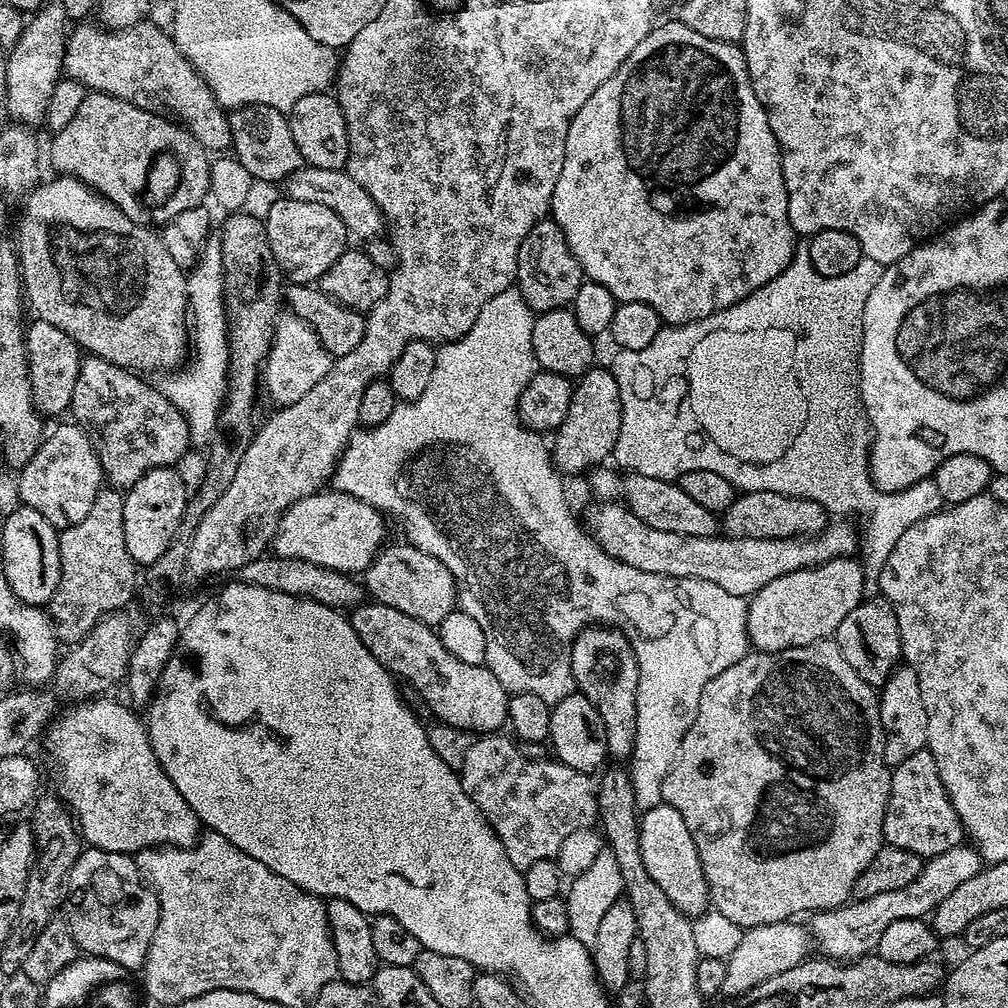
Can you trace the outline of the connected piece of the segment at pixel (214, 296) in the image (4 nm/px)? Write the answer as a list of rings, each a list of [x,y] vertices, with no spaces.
[[[209,239],[204,245],[204,251],[201,252],[199,260],[192,265],[187,278],[190,305],[190,359],[183,370],[169,375],[172,377],[162,384],[162,391],[187,418],[189,437],[193,441],[204,442],[218,428],[216,364],[224,366],[229,363],[228,316],[224,309],[224,270],[219,239]]]

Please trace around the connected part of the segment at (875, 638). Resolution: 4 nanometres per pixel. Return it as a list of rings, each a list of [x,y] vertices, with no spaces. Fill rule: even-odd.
[[[879,594],[873,596],[873,600],[861,600],[858,606],[854,606],[854,610],[850,610],[850,614],[846,614],[846,618],[842,618],[842,626],[838,626],[834,639],[842,650],[842,658],[846,658],[846,662],[850,662],[854,670],[858,670],[858,678],[862,678],[871,688],[879,690],[901,663],[902,653],[894,606],[890,606],[890,602]]]

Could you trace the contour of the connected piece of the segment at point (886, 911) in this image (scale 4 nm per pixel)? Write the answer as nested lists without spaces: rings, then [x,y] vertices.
[[[961,842],[946,854],[927,857],[924,868],[910,882],[910,886],[904,886],[902,890],[890,890],[890,894],[878,894],[875,898],[866,898],[849,902],[838,908],[829,908],[826,912],[817,912],[811,917],[810,936],[821,948],[825,957],[837,962],[851,962],[875,953],[878,946],[878,938],[882,938],[886,926],[890,922],[902,922],[902,918],[914,918],[915,920],[927,917],[935,912],[936,907],[947,898],[962,882],[969,881],[978,874],[982,867],[979,852],[975,847]]]

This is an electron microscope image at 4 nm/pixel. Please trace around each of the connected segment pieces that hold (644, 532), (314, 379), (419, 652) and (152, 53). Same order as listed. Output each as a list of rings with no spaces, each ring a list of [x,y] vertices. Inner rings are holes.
[[[592,502],[588,508],[587,531],[596,545],[610,558],[618,558],[626,566],[634,566],[634,570],[646,570],[646,574],[673,576],[674,578],[698,578],[706,582],[714,582],[714,586],[722,586],[726,594],[738,594],[751,598],[766,582],[774,582],[774,578],[782,578],[782,574],[790,574],[794,570],[813,568],[815,564],[825,564],[828,560],[855,557],[858,552],[858,532],[851,528],[849,521],[836,518],[826,525],[817,536],[791,536],[790,538],[742,538],[735,539],[727,534],[715,536],[687,536],[669,531],[656,530],[641,519],[636,518],[631,511],[620,502]]]
[[[284,310],[276,317],[272,345],[262,365],[262,384],[265,389],[268,387],[268,396],[273,400],[273,405],[293,404],[302,398],[302,394],[310,394],[310,390],[314,390],[314,386],[326,378],[333,363],[333,356],[322,346],[315,330],[292,311]]]
[[[365,602],[351,609],[350,619],[354,626],[354,634],[362,638],[366,650],[382,662],[382,666],[401,681],[409,680],[412,688],[424,699],[424,704],[437,716],[440,724],[449,724],[473,734],[492,734],[505,727],[508,719],[508,701],[510,694],[494,678],[492,671],[484,664],[470,666],[470,662],[462,662],[454,658],[446,646],[442,646],[439,631],[433,625],[418,622],[418,618],[410,618],[410,614],[402,614],[402,610],[394,610],[394,606],[386,606],[375,602]]]
[[[147,19],[129,28],[115,30],[103,27],[96,22],[77,23],[68,33],[68,45],[64,51],[66,76],[83,84],[93,93],[103,92],[106,95],[119,96],[121,100],[132,100],[138,98],[136,96],[142,95],[143,92],[149,92],[150,95],[157,96],[173,112],[171,115],[183,125],[187,135],[193,136],[209,153],[227,153],[232,147],[228,112],[216,101],[210,86],[200,77],[200,71],[178,50],[171,35],[152,23],[151,19]]]

